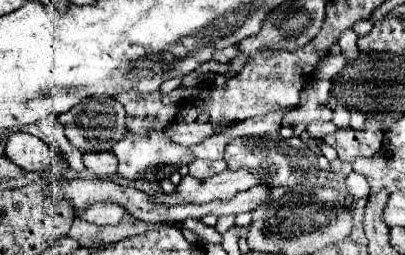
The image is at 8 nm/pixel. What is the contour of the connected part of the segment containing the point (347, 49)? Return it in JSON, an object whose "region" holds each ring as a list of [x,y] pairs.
{"region":[[[346,30],[346,32],[340,36],[340,40],[338,40],[338,44],[340,44],[340,48],[342,48],[342,54],[346,56],[348,62],[354,62],[354,60],[358,58],[356,40],[358,40],[358,36],[356,36],[352,30]]]}

